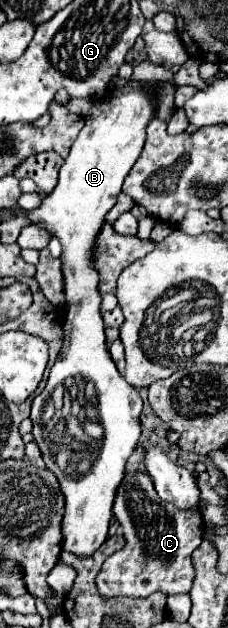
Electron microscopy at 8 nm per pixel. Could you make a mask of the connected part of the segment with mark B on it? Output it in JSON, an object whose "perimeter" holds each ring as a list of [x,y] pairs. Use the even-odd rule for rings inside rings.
{"perimeter":[[[149,87],[111,91],[93,103],[85,115],[85,127],[67,155],[59,183],[43,205],[29,211],[29,219],[53,233],[63,243],[63,275],[67,297],[67,343],[51,367],[45,389],[31,403],[33,437],[39,445],[47,469],[51,469],[65,495],[63,549],[89,557],[107,539],[113,519],[111,505],[115,489],[123,479],[125,461],[135,451],[141,425],[141,395],[117,371],[105,341],[101,317],[101,293],[95,289],[95,269],[87,265],[91,241],[105,221],[105,213],[115,205],[125,177],[139,159],[145,145],[145,129],[155,117],[155,93]]]}

